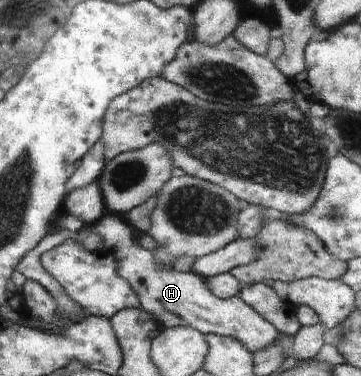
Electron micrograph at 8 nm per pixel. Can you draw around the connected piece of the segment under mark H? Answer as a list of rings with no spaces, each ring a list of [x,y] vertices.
[[[107,212],[105,216],[93,226],[85,226],[80,232],[81,234],[93,231],[99,234],[104,242],[104,248],[100,251],[112,252],[118,264],[119,274],[132,286],[136,294],[140,297],[140,306],[149,314],[152,314],[156,321],[165,327],[188,326],[196,331],[202,332],[204,335],[213,333],[214,335],[223,335],[239,339],[246,347],[255,354],[259,349],[267,349],[269,345],[276,343],[280,337],[280,331],[273,326],[267,319],[263,318],[252,306],[244,301],[239,295],[221,299],[217,294],[213,294],[213,290],[209,288],[206,279],[200,274],[193,272],[179,272],[171,265],[160,265],[156,261],[156,256],[151,250],[145,249],[137,242],[137,230],[127,222],[125,216],[116,215]]]

